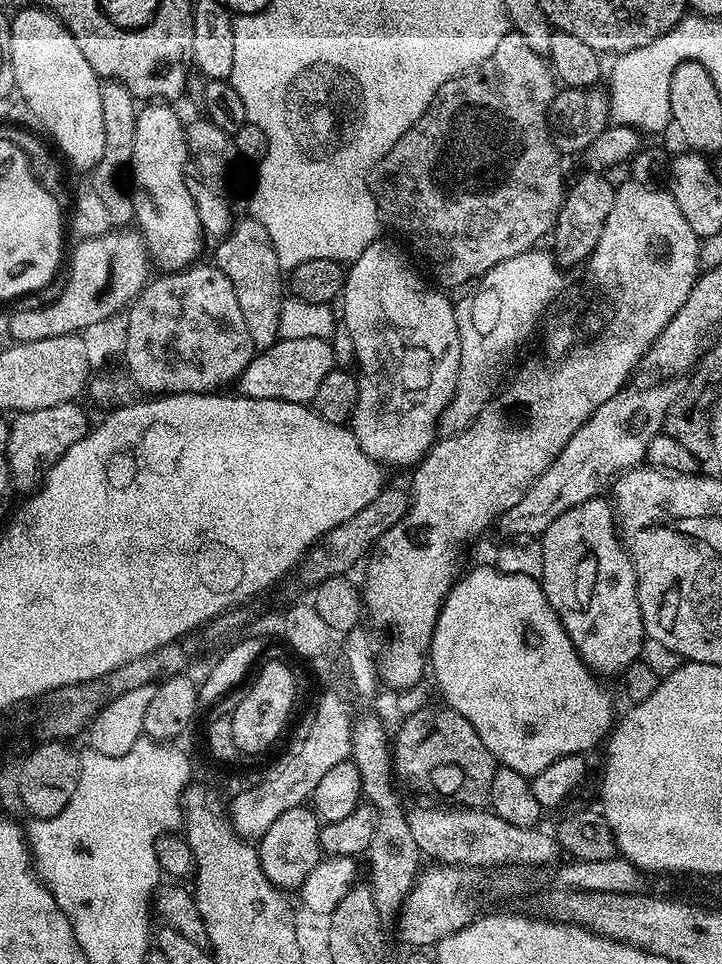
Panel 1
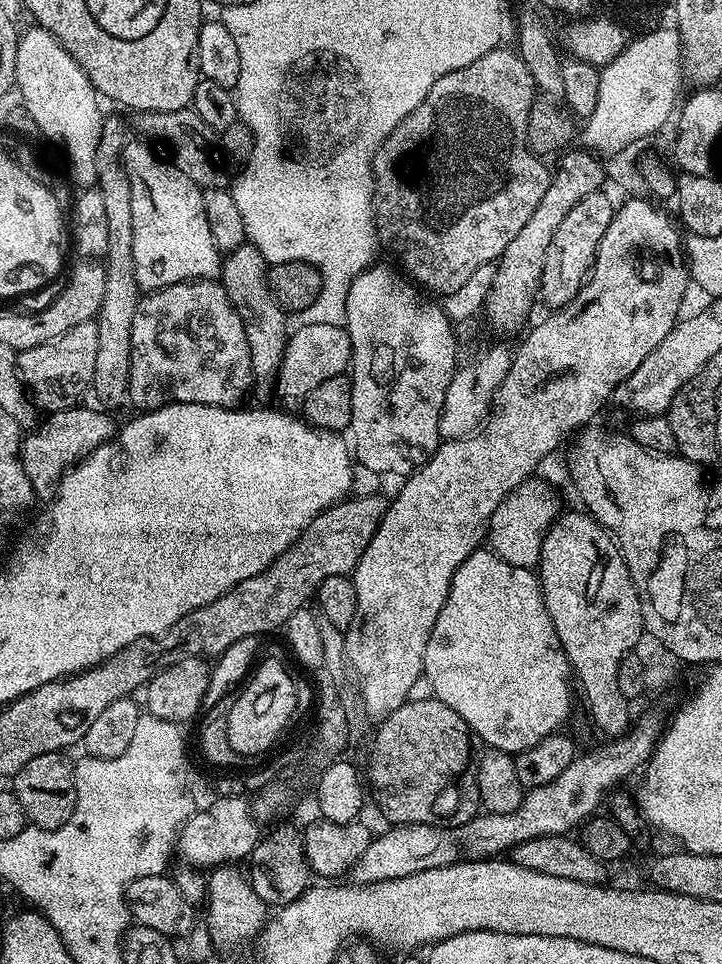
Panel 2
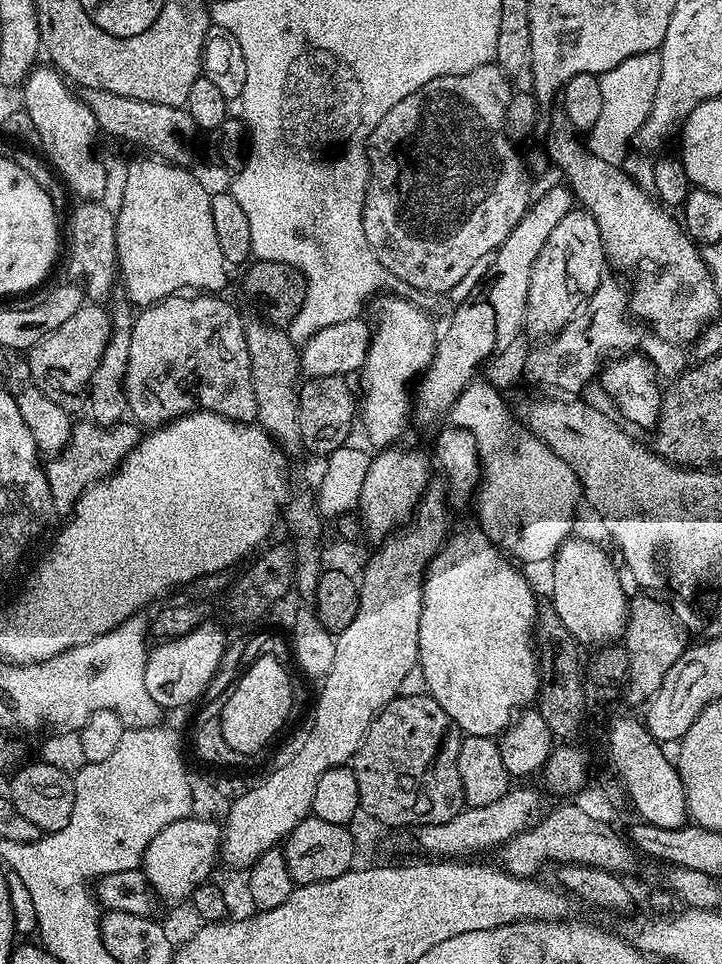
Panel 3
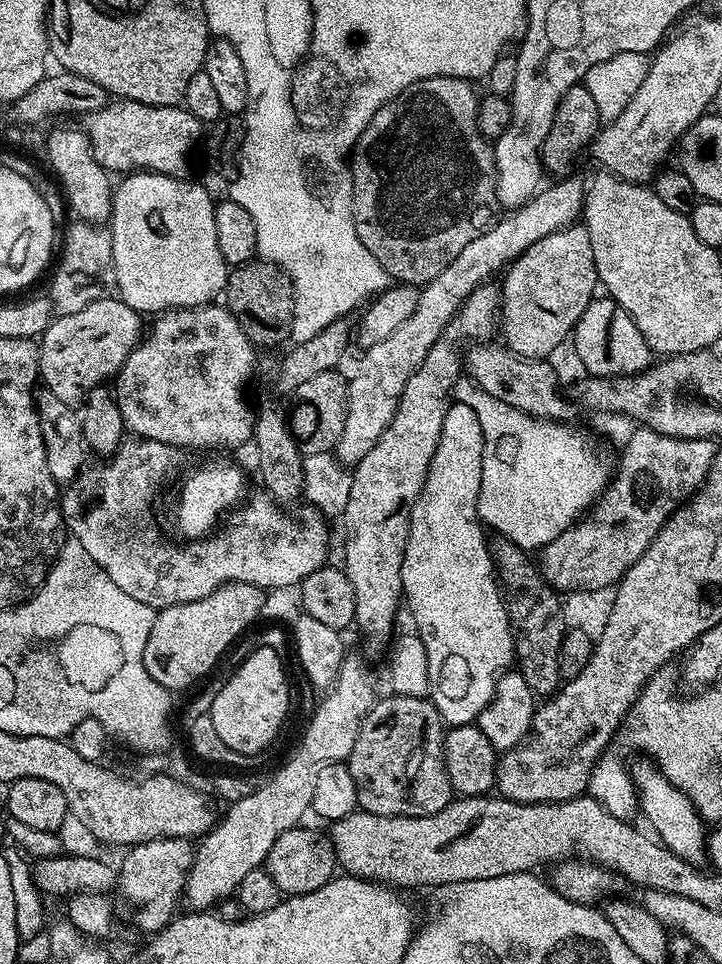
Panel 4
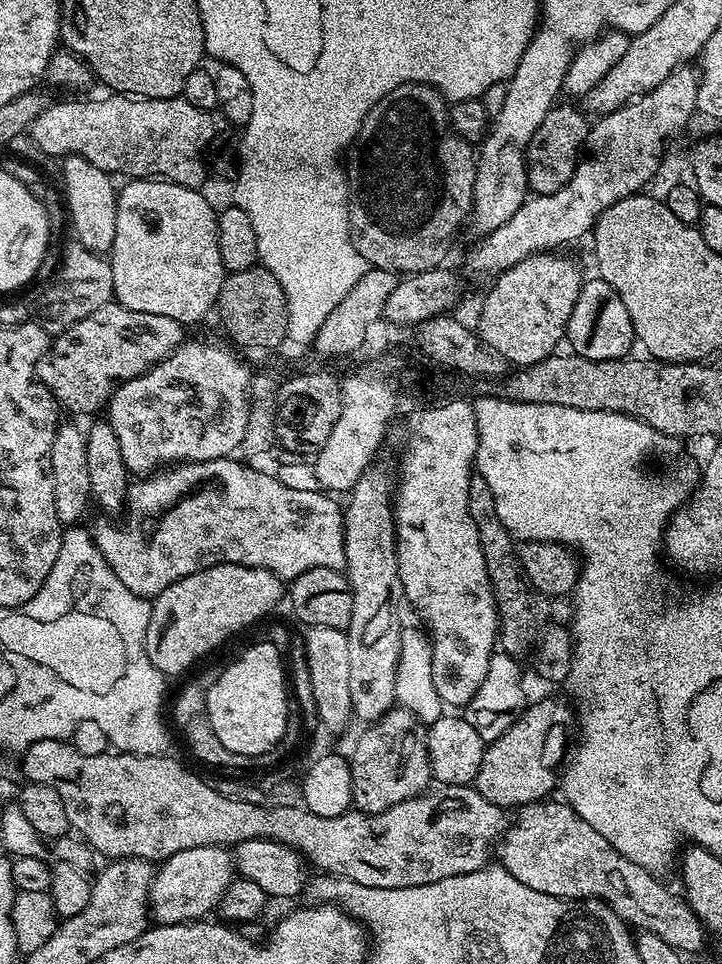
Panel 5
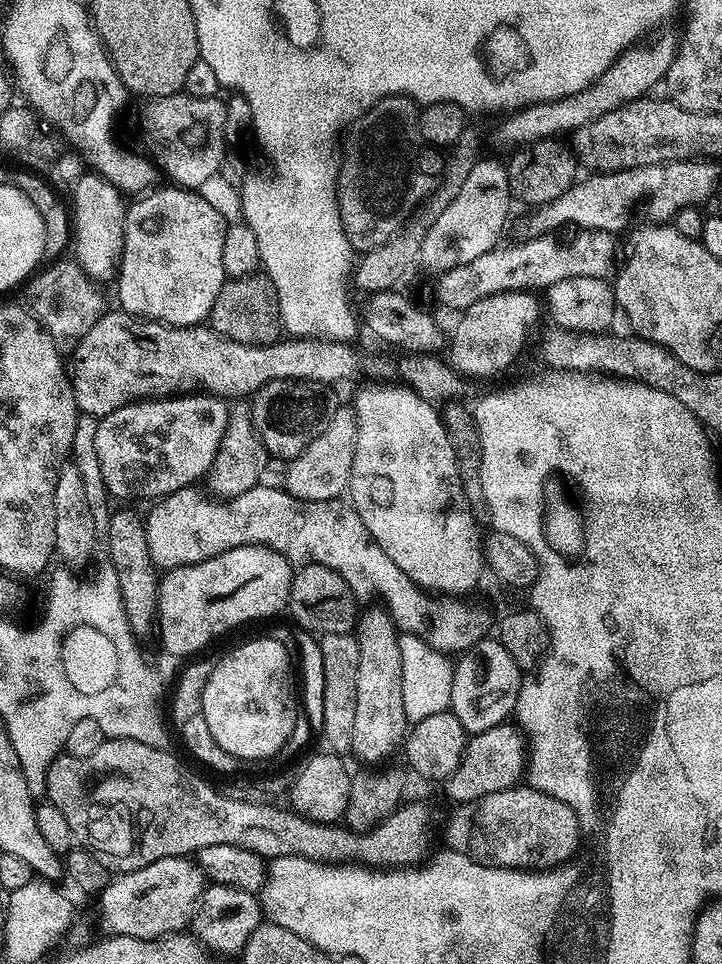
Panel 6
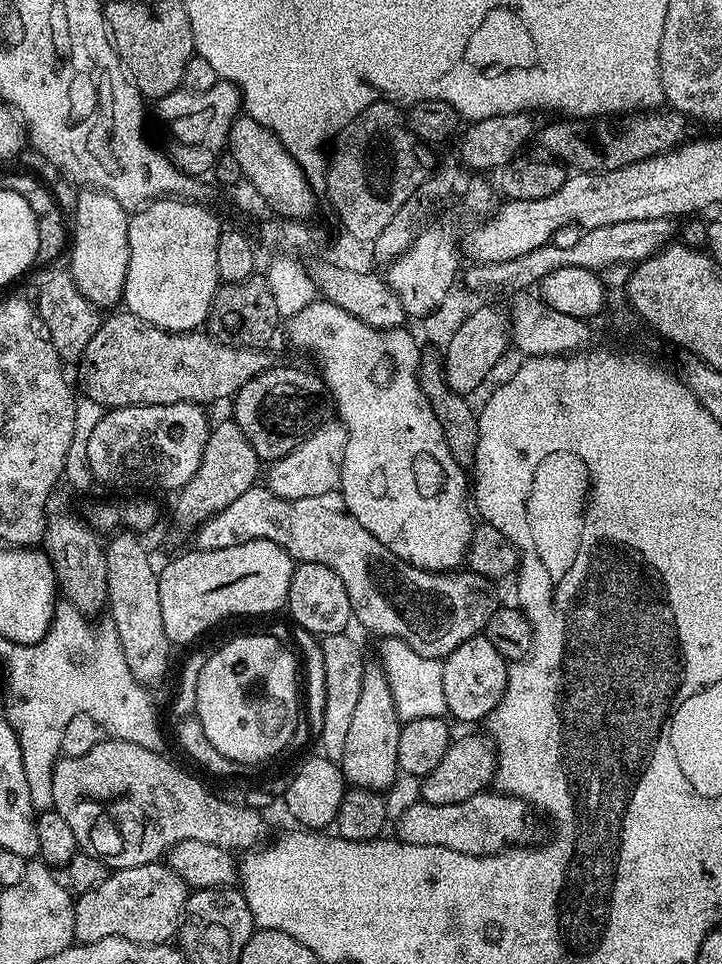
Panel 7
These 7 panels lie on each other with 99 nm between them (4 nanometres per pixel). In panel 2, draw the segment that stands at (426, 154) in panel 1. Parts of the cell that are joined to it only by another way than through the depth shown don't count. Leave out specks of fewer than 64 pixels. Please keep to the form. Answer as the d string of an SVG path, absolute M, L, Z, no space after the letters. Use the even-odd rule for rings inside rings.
M504 47L438 78L430 86L430 94L384 139L372 163L377 241L383 247L385 244L400 259L399 267L429 293L456 291L478 266L499 261L546 194L550 168L528 143L528 115L538 98L536 79L520 53Z

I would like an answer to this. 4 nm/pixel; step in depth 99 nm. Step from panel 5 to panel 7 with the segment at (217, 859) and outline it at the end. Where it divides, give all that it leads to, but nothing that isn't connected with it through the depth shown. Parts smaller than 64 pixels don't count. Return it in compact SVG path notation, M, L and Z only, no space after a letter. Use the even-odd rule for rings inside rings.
M163 863L117 868L94 890L79 893L73 910L73 934L81 944L117 936L135 944L166 944L177 935L190 889Z

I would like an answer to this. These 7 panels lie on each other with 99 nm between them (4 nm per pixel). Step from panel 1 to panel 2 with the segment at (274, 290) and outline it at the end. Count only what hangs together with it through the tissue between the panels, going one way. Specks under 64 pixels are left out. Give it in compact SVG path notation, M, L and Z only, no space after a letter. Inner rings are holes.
M245 242L238 250L223 257L218 283L226 290L228 301L234 306L238 318L242 318L242 330L246 330L246 346L250 346L250 366L255 395L268 402L274 396L274 381L282 366L290 335L290 320L268 285L270 265L253 244Z

